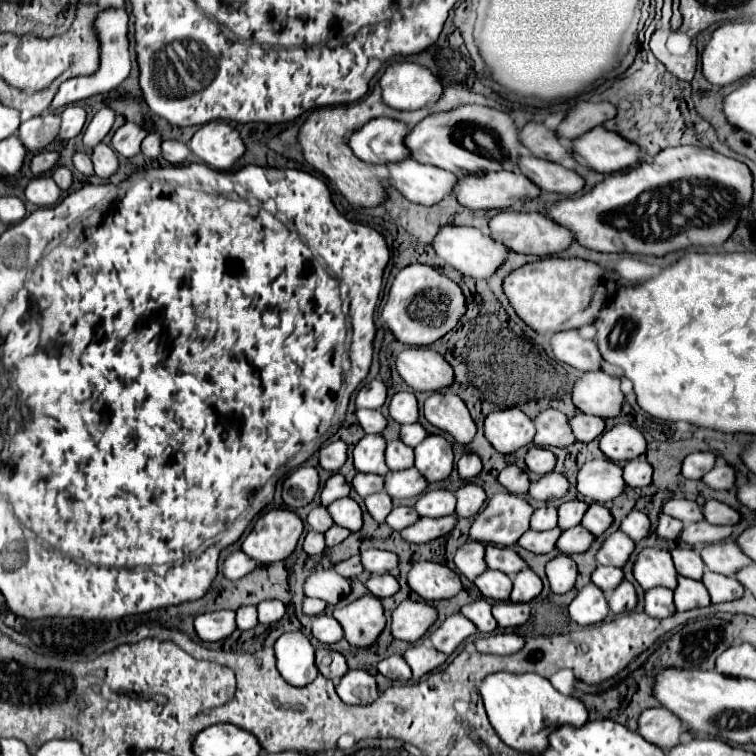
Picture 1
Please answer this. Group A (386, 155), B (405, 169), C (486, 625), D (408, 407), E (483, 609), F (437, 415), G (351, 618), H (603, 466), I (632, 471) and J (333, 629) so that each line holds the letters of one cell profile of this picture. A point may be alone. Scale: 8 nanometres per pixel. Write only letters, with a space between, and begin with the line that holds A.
A
B
C E
D
F
G
H
I
J

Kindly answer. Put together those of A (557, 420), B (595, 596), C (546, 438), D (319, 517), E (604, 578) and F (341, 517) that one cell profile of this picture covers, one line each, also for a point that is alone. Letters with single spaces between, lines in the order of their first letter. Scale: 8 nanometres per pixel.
A C
B
D
E
F

